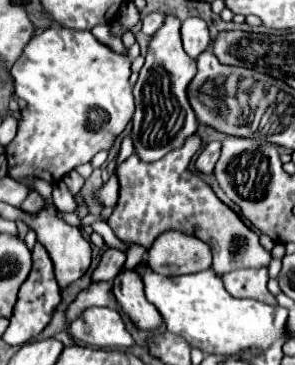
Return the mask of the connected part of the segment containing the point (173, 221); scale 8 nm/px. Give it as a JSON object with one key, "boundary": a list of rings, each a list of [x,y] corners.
{"boundary":[[[193,135],[191,139],[187,139],[187,143],[181,149],[171,151],[171,155],[165,155],[155,163],[143,163],[133,153],[115,171],[119,177],[121,195],[107,223],[111,221],[111,229],[121,241],[139,243],[145,249],[151,247],[157,235],[169,229],[195,235],[201,241],[209,243],[213,251],[213,271],[217,275],[225,275],[227,271],[235,271],[243,267],[253,267],[253,269],[267,267],[271,255],[263,251],[263,247],[259,247],[259,235],[253,233],[239,219],[237,213],[233,213],[225,203],[221,203],[205,181],[201,181],[193,171],[187,169],[191,157],[197,153],[199,147],[201,147],[201,139],[199,135]]]}

